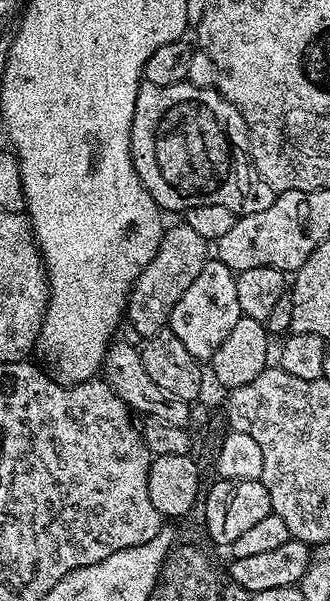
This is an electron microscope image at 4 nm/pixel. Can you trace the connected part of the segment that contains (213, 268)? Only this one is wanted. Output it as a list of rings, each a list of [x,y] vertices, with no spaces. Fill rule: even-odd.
[[[210,258],[206,266],[202,266],[198,278],[194,278],[194,283],[186,289],[186,294],[178,298],[172,311],[170,327],[194,359],[208,362],[240,318],[236,273],[230,271],[222,261]]]

